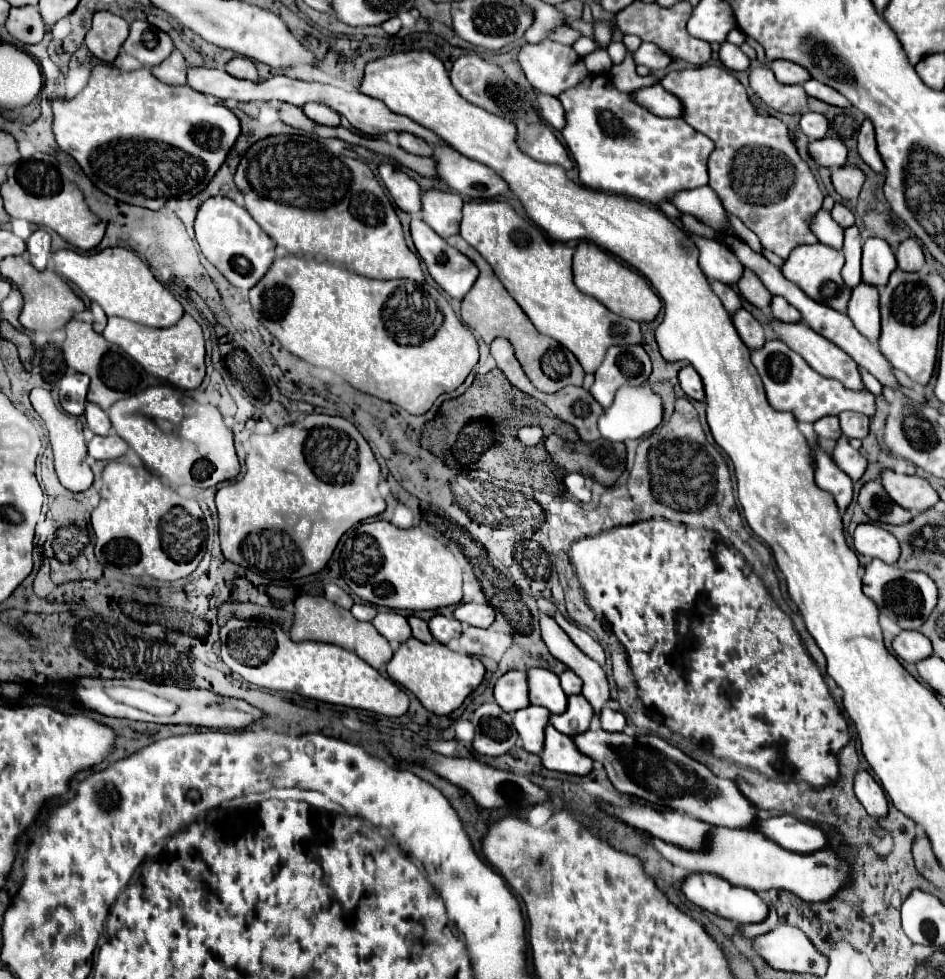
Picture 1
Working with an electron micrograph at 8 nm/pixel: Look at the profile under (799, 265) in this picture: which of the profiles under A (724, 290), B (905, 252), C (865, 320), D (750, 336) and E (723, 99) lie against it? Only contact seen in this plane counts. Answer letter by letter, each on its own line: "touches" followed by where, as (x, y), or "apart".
A: apart
B: apart
C: touches (848, 301)
D: apart
E: touches (799, 246)

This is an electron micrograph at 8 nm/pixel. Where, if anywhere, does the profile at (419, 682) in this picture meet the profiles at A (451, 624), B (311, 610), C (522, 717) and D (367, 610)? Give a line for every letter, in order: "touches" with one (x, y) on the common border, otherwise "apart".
A: touches (440, 642)
B: touches (390, 659)
C: apart
D: apart

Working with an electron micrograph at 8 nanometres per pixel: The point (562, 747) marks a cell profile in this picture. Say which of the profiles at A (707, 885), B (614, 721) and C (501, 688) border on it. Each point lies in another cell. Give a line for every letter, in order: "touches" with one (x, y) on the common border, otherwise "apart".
A: apart
B: apart
C: apart

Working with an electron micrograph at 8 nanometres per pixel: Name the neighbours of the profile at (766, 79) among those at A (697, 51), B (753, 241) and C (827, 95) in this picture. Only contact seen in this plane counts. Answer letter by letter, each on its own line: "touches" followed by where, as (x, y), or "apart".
A: apart
B: apart
C: touches (805, 91)

